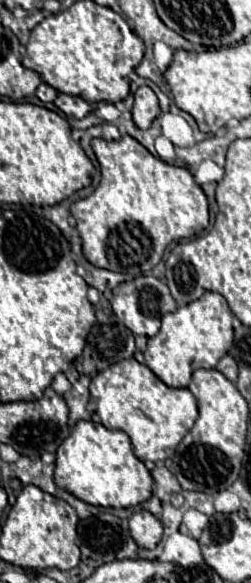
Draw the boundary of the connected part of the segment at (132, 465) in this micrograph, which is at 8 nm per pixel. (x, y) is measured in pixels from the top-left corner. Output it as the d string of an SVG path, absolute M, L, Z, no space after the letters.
M79 421L57 449L55 465L57 487L89 505L125 509L149 501L153 493L153 475L133 455L129 437L123 431L109 431L101 423Z

